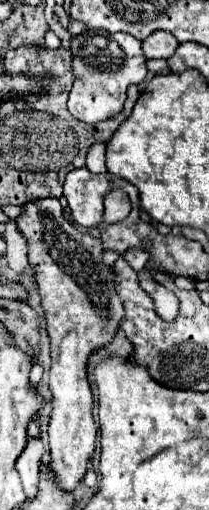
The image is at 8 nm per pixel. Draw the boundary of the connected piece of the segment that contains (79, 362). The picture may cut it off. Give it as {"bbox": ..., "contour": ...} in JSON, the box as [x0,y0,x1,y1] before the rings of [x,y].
{"bbox":[17,199,123,491],"contour":[[[37,199],[33,203],[23,205],[23,213],[17,219],[19,231],[27,237],[29,243],[29,263],[33,265],[35,279],[39,285],[41,293],[41,305],[45,309],[47,317],[47,331],[51,337],[51,371],[49,371],[49,387],[53,391],[53,411],[51,411],[51,421],[49,421],[49,449],[51,449],[51,461],[49,461],[49,473],[53,475],[55,483],[65,489],[73,491],[81,479],[87,473],[87,463],[93,455],[95,449],[95,437],[97,437],[97,427],[91,415],[93,407],[93,395],[91,387],[87,381],[87,359],[91,351],[103,343],[109,343],[113,335],[119,329],[119,323],[123,319],[123,305],[117,297],[115,291],[115,279],[113,279],[113,269],[103,265],[101,253],[101,239],[93,237],[89,233],[77,231],[65,217],[63,217],[63,207],[59,199]]]}

